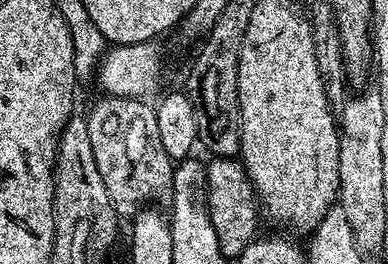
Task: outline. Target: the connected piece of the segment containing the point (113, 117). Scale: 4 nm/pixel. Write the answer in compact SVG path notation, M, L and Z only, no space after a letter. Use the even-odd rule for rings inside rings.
M119 96L101 98L85 118L93 158L96 159L97 170L104 179L105 190L109 193L109 200L116 215L121 218L133 218L144 206L159 202L155 200L166 201L170 197L175 164L169 158L169 154L165 154L165 146L161 146L161 129L157 127L157 114L152 105L147 105L146 99Z

